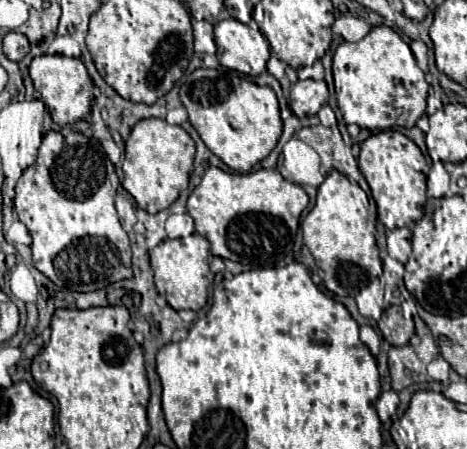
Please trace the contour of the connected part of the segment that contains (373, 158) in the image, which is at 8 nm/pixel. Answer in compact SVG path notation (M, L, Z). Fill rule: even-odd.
M381 131L377 135L371 135L361 145L359 155L359 171L367 179L371 187L371 195L377 203L377 215L379 221L387 229L395 227L411 227L423 217L425 201L427 201L427 175L425 169L429 169L427 159L423 157L421 149L407 139L399 131Z

